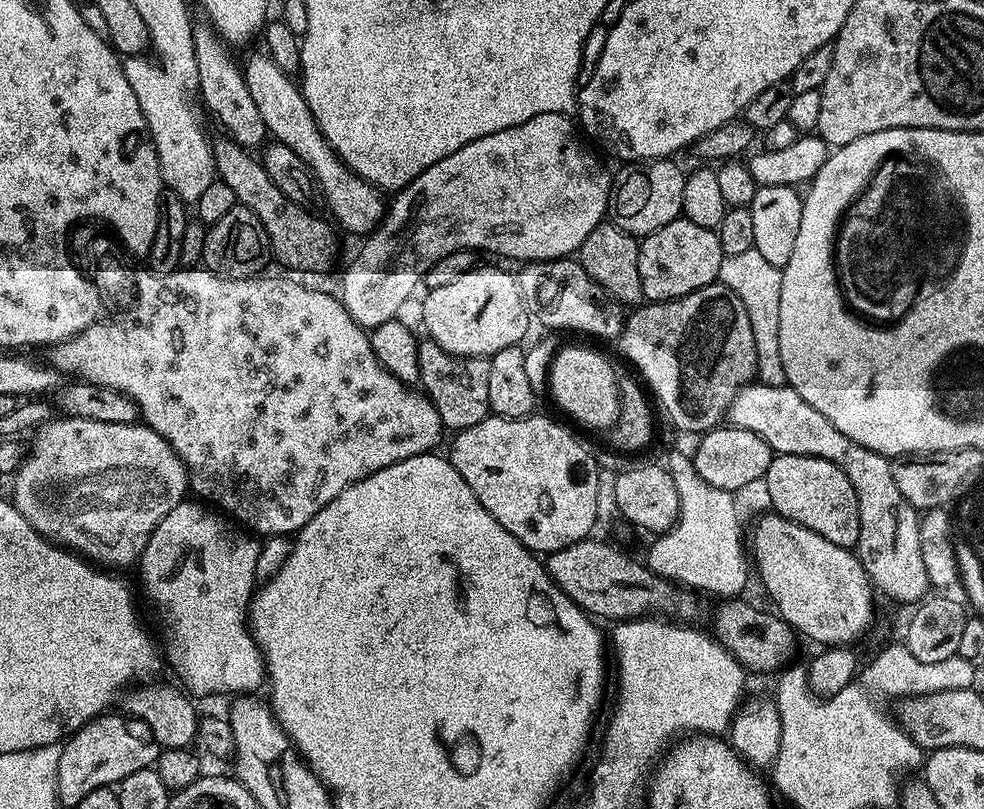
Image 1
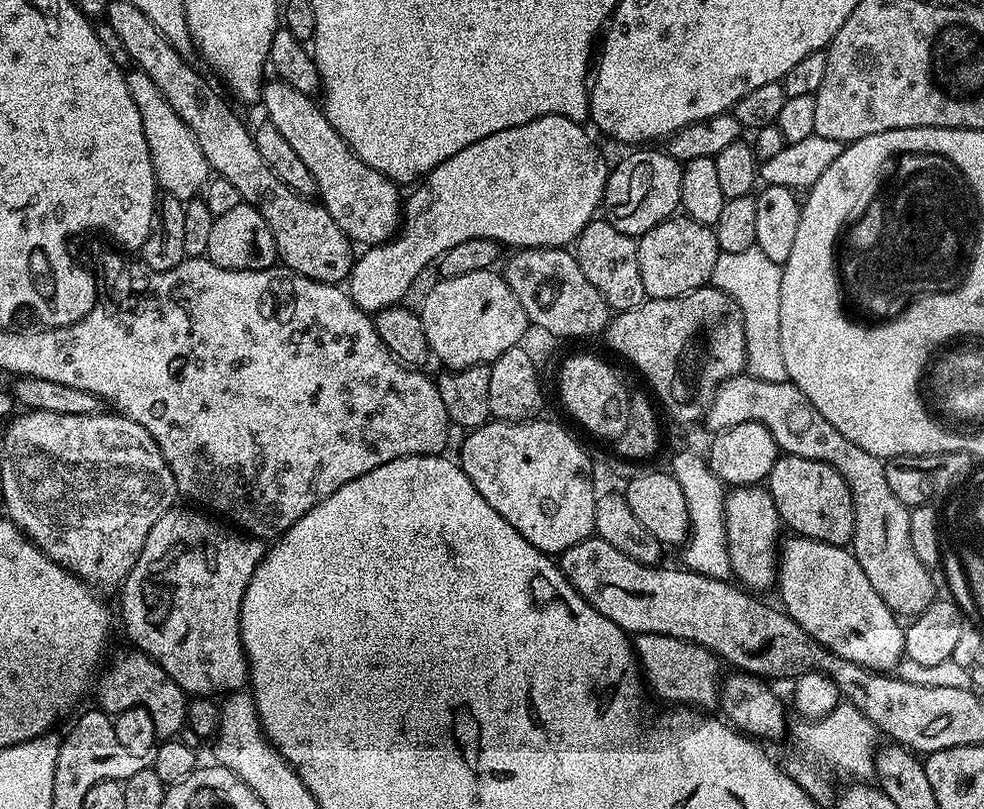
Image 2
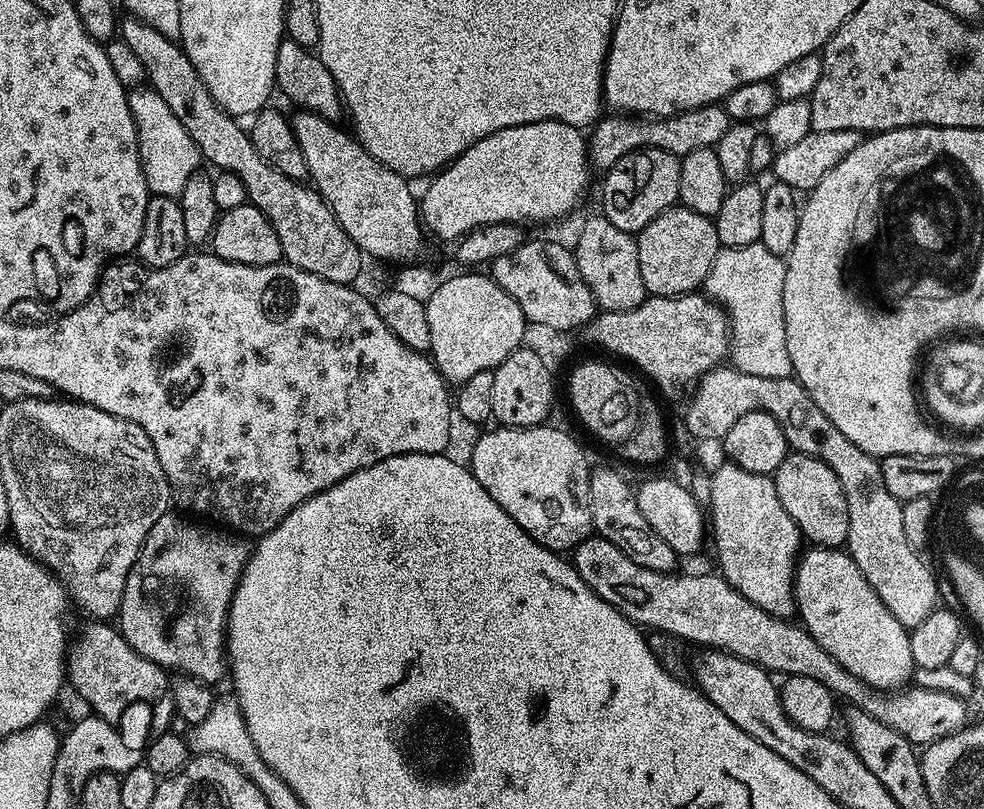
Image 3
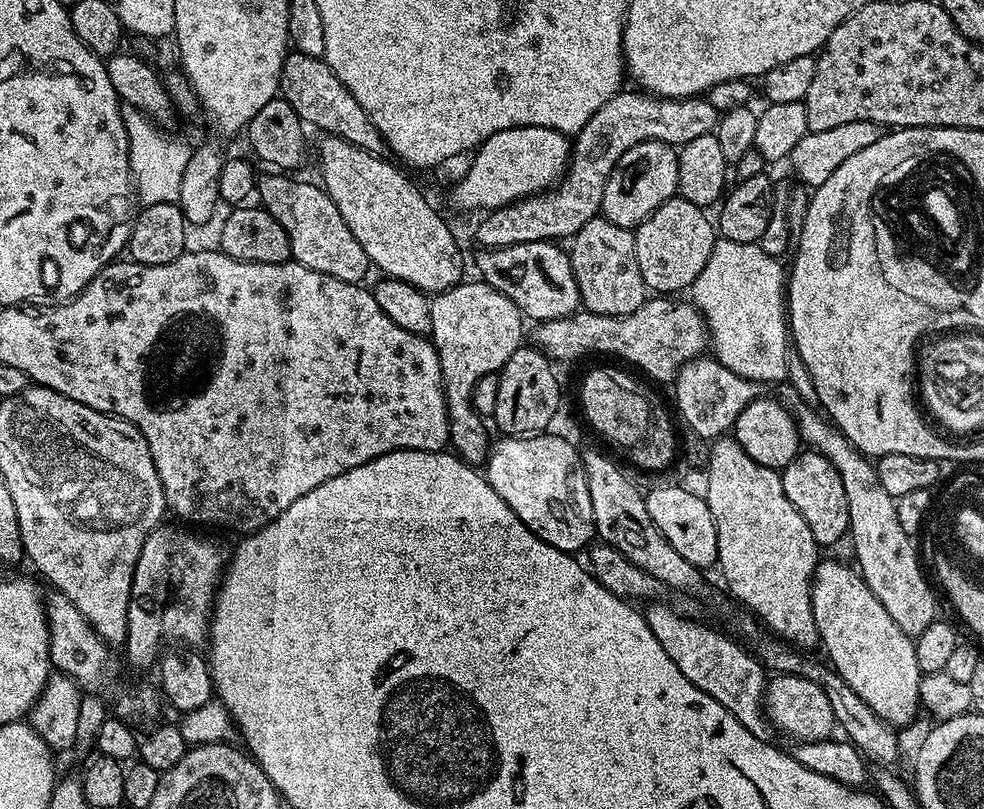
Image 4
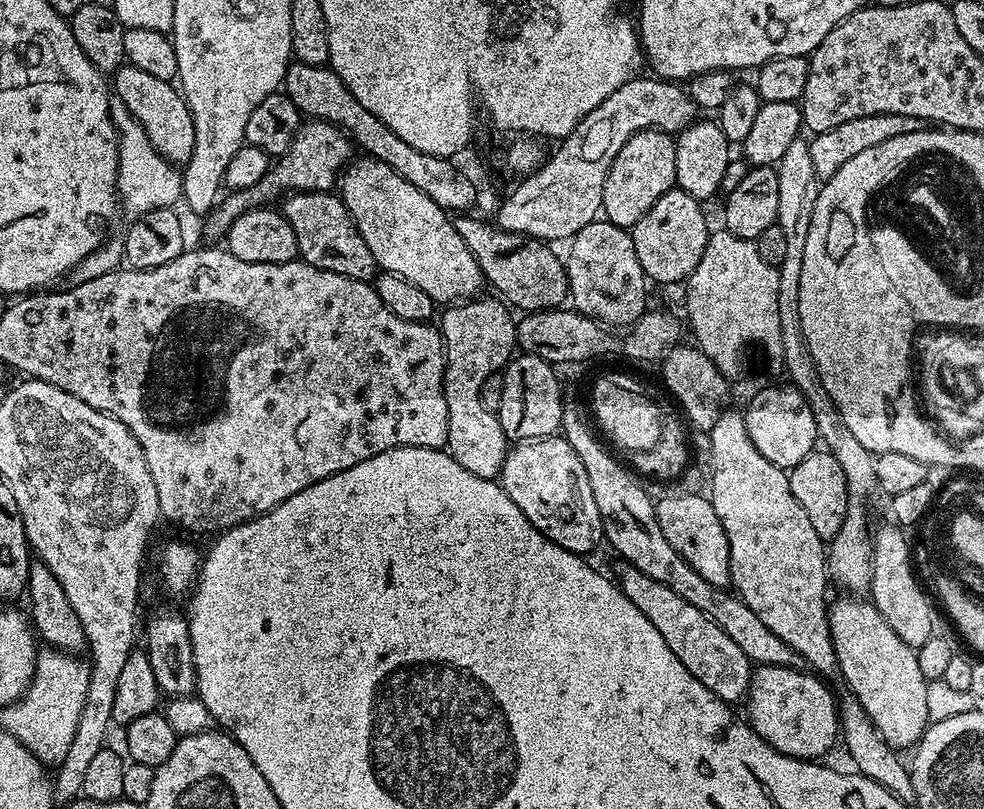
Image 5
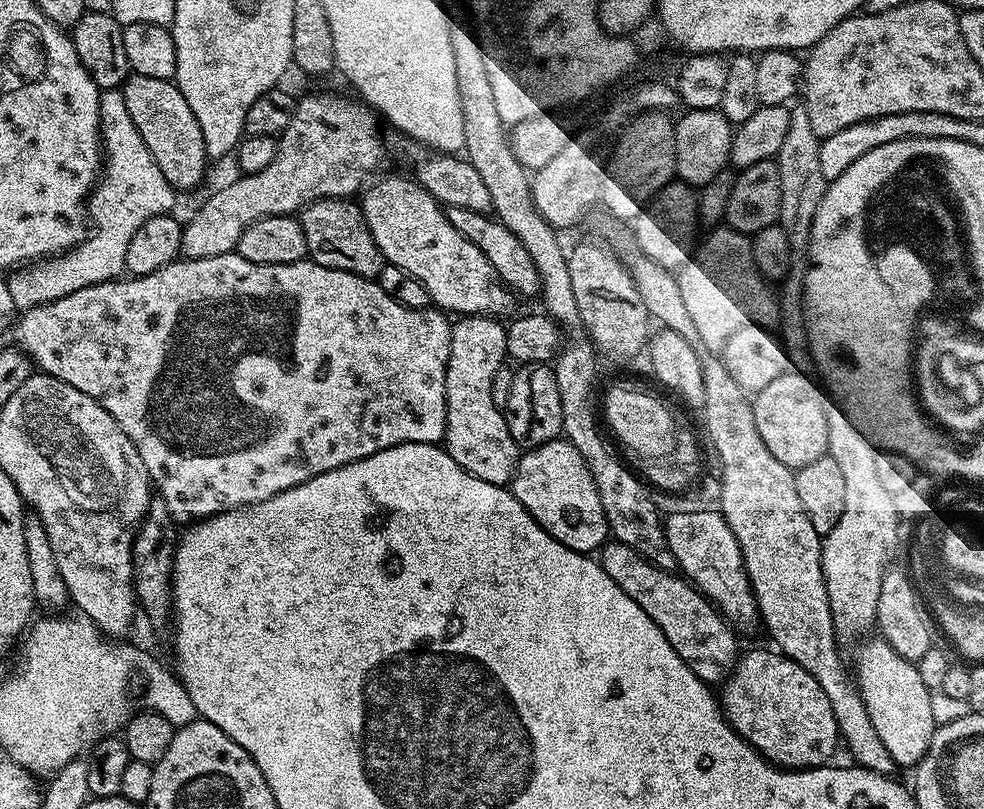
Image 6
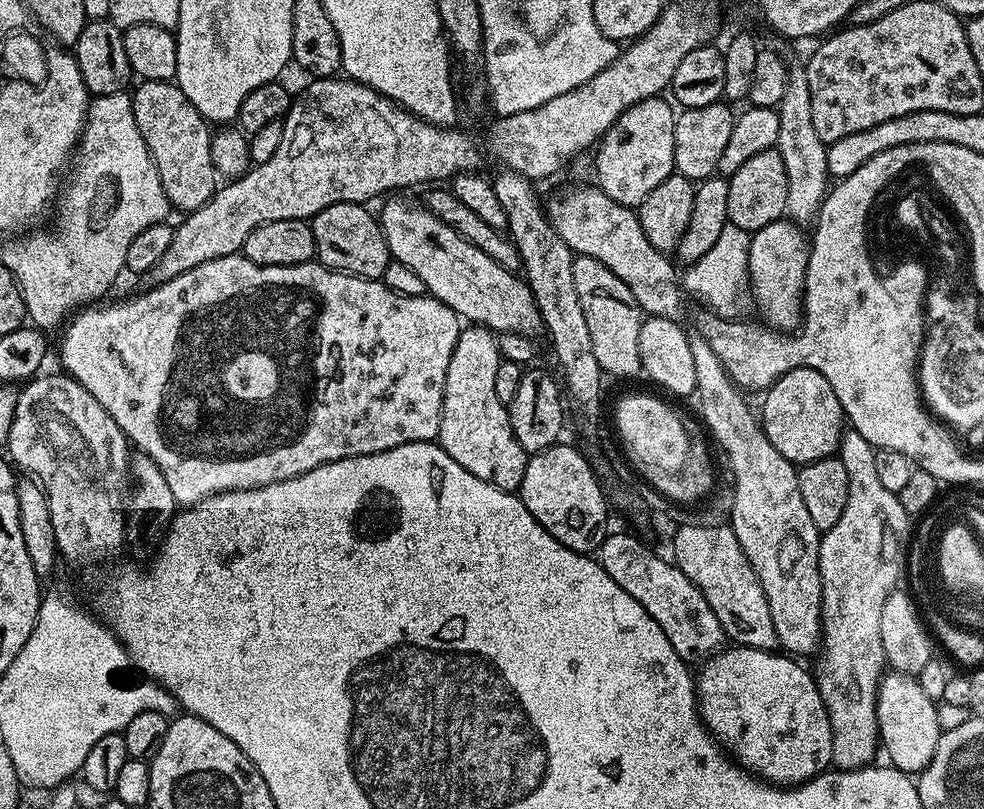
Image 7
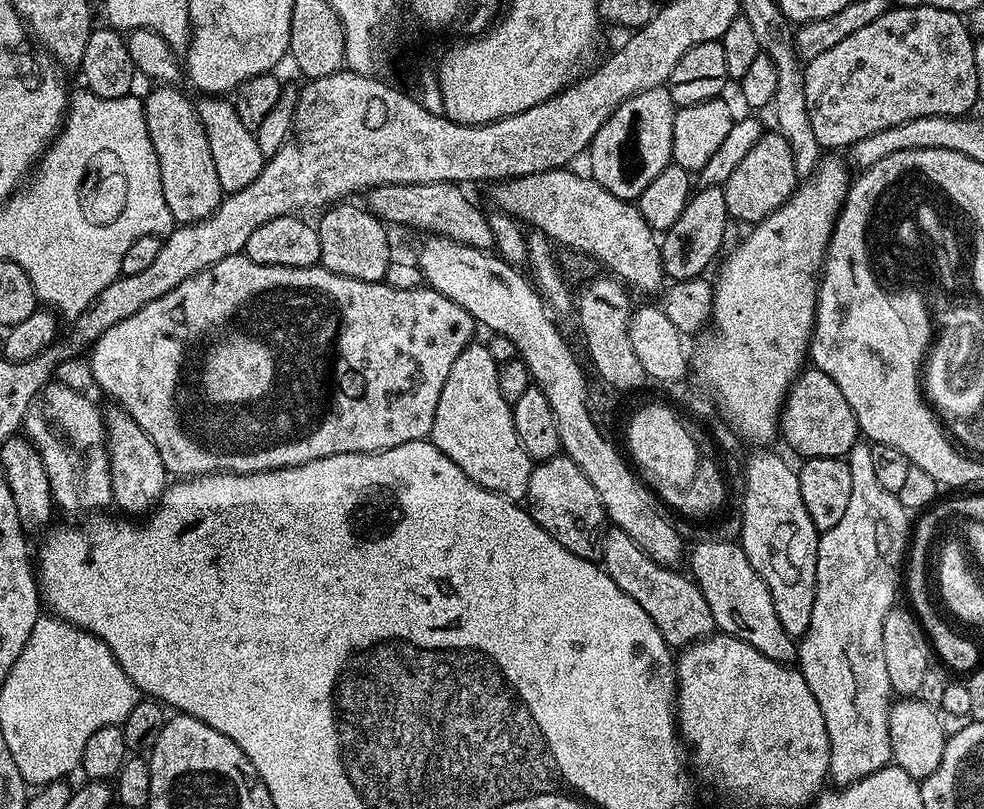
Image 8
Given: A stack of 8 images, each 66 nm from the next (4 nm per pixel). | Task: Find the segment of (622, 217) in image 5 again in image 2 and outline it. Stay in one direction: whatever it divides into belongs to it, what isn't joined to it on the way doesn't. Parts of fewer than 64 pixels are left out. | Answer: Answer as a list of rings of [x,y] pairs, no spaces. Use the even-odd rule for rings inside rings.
[[[644,146],[632,150],[625,160],[620,160],[608,173],[608,181],[604,187],[602,201],[603,215],[612,223],[614,230],[622,230],[622,234],[639,238],[654,226],[677,215],[682,194],[681,161],[669,156],[667,151],[655,152],[655,147]]]

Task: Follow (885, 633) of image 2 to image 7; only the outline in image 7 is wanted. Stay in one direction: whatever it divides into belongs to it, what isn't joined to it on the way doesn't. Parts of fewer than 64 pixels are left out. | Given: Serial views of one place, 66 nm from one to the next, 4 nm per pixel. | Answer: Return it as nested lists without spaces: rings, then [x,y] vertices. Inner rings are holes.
[[[889,671],[880,681],[880,692],[876,696],[876,717],[880,730],[882,752],[888,755],[887,763],[900,772],[919,774],[926,766],[930,766],[930,758],[934,758],[934,750],[938,750],[940,727],[938,726],[937,701],[926,698],[922,694],[919,679],[914,676],[903,676],[900,672]]]

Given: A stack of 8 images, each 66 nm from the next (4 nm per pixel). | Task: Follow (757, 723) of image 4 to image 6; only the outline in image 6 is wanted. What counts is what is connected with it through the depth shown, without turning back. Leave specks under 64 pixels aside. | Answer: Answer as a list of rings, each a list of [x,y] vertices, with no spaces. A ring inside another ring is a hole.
[[[612,540],[599,549],[598,559],[602,570],[654,618],[654,626],[666,634],[666,642],[674,646],[678,658],[682,658],[696,669],[696,677],[709,686],[719,685],[727,680],[738,659],[736,652],[737,633],[727,620],[720,615],[711,600],[696,591],[686,580],[671,571],[651,564],[645,556],[640,556],[630,546]]]

